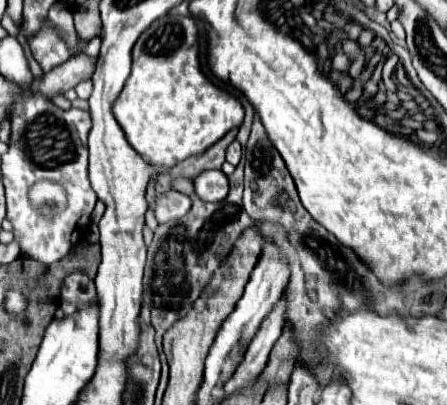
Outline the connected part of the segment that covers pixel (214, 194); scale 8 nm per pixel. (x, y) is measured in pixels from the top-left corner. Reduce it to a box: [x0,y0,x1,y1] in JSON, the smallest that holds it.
[194,170,228,202]

